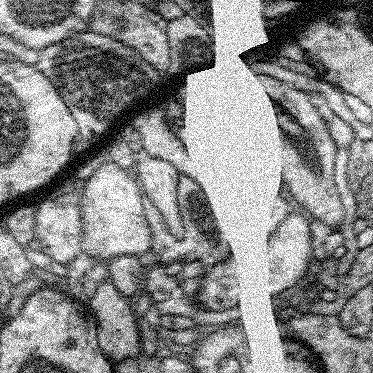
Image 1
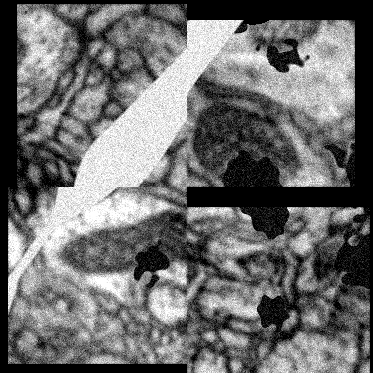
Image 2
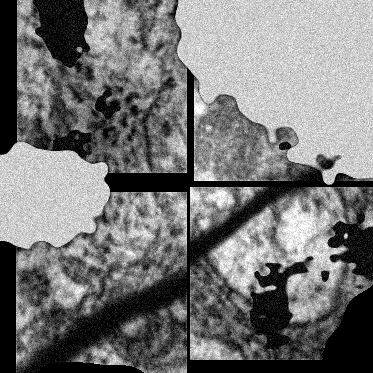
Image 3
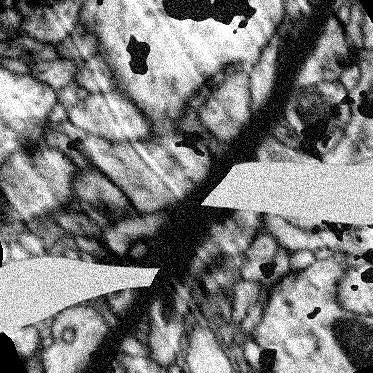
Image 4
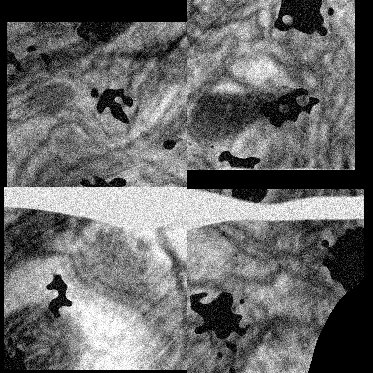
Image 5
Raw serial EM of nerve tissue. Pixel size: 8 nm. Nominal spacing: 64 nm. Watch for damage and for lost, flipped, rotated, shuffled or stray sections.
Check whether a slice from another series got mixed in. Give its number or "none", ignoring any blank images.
3

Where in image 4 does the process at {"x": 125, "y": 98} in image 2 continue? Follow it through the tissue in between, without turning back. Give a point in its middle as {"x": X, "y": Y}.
{"x": 111, "y": 117}

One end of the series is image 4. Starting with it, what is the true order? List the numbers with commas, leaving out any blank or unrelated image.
4, 1, 5, 2

